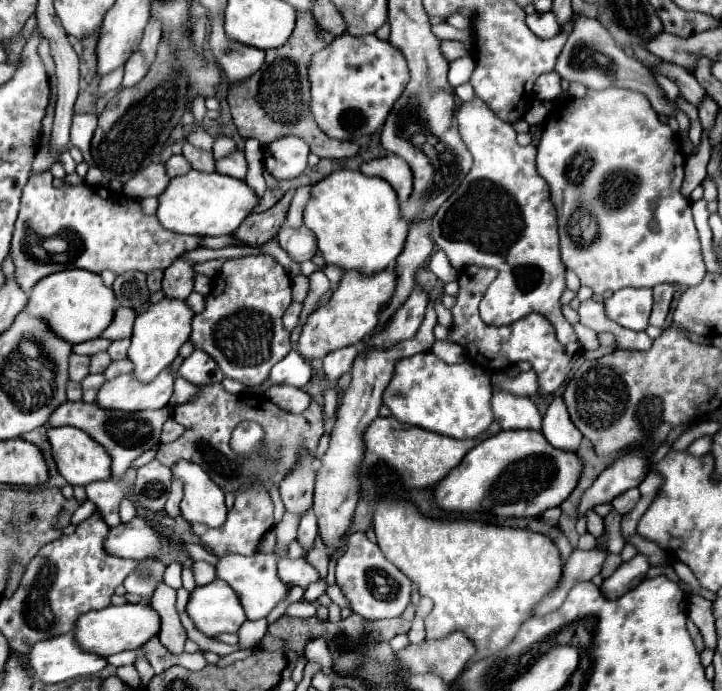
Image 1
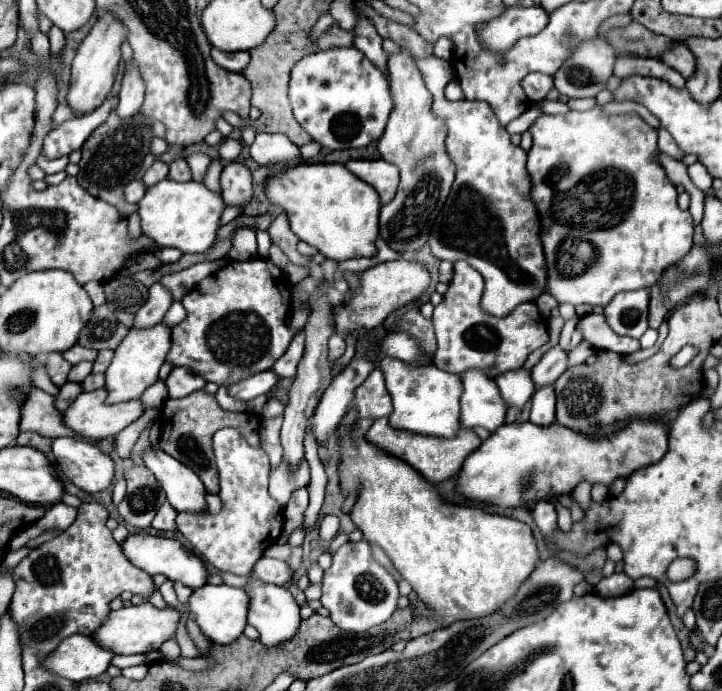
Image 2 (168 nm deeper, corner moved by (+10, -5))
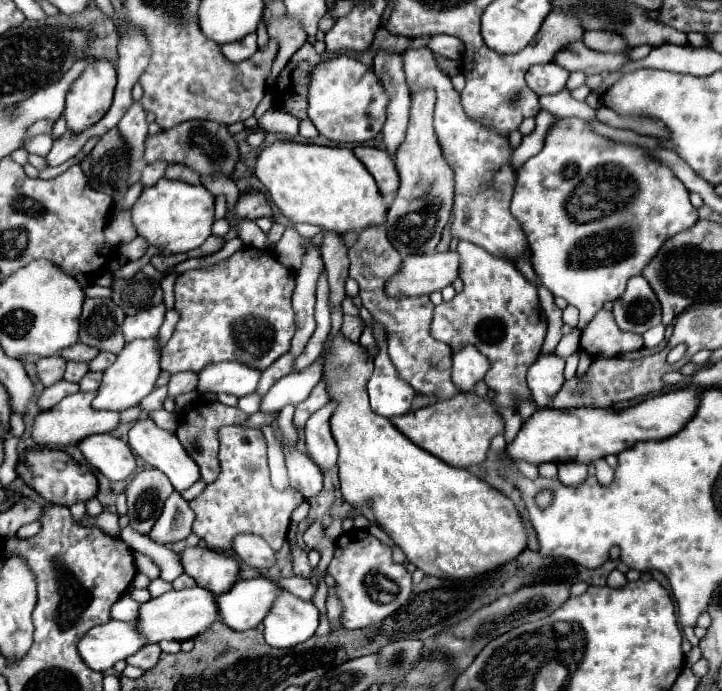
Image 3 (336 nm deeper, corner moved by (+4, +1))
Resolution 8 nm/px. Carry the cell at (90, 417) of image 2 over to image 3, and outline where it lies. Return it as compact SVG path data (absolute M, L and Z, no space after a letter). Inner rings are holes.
M76 392L72 396L66 396L52 410L42 412L34 422L32 438L42 446L68 446L68 444L78 444L82 438L90 434L104 434L116 430L120 424L120 412L92 408L94 396L96 392Z

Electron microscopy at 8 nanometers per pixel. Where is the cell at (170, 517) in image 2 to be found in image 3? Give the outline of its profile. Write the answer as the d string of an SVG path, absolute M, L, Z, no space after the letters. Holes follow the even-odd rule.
M172 492L172 496L166 500L162 508L160 518L156 520L150 532L150 538L160 544L182 540L192 532L192 522L194 522L192 508L178 492Z

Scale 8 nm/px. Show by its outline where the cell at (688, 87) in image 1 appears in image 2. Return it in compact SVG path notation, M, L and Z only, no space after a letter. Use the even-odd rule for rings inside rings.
M618 56L614 64L614 74L638 74L638 76L654 76L654 78L664 78L672 82L672 86L682 88L686 80L682 78L680 72L672 70L670 66L664 66L664 62L656 58L640 58L640 56Z

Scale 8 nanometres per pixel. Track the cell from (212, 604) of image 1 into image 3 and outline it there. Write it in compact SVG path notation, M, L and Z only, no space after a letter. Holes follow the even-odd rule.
M268 578L238 580L228 592L218 594L218 616L220 620L236 630L244 632L256 628L268 614L280 588Z

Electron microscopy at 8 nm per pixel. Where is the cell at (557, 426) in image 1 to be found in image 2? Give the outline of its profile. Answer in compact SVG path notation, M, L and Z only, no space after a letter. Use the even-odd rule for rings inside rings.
M536 386L532 394L532 412L530 412L530 422L538 426L550 426L554 418L554 386Z

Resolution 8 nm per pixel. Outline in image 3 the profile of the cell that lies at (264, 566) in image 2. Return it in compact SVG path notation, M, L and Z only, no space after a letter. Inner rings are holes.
M248 534L236 536L234 552L244 564L258 570L268 570L276 564L276 552L258 536L248 536Z

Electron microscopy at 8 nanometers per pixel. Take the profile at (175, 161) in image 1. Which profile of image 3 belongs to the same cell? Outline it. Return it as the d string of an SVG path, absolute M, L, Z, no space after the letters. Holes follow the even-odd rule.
M156 160L156 162L148 164L148 166L142 170L142 178L140 178L140 182L142 182L144 186L154 186L160 178L164 178L166 168L168 168L168 164L166 164L164 160Z

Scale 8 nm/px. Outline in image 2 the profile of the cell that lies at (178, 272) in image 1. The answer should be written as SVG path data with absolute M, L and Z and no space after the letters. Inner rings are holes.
M154 284L150 288L150 296L148 300L144 302L144 306L136 312L136 318L134 318L134 324L132 328L152 328L156 326L156 322L162 322L166 310L170 308L172 304L172 296L170 292L162 286L162 284Z

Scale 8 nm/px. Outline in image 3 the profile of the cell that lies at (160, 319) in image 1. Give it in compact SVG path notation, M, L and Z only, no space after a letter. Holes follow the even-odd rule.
M156 338L132 340L118 354L116 362L104 372L104 380L102 380L98 396L94 398L92 404L98 410L102 410L102 408L104 410L126 410L130 406L136 406L136 404L140 404L140 400L144 396L148 396L154 390L158 376L160 376L160 348L158 348L158 340Z

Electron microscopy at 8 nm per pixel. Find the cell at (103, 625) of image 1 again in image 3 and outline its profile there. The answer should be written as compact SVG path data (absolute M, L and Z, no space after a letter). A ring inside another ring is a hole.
M194 586L184 590L170 590L162 594L160 598L152 598L144 604L140 604L136 628L142 632L142 638L146 642L162 642L162 640L190 640L202 632L208 630L208 626L218 618L218 608L214 602L214 594Z

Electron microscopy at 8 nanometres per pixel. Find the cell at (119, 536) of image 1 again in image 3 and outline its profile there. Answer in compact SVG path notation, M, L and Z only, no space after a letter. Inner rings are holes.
M186 548L182 554L184 574L212 594L222 594L238 580L238 562L234 556L210 548Z

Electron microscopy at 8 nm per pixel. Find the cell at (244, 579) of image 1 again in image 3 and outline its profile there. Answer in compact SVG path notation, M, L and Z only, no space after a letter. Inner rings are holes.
M280 592L264 618L264 638L274 648L290 648L306 642L318 628L318 608L298 600L290 592Z

